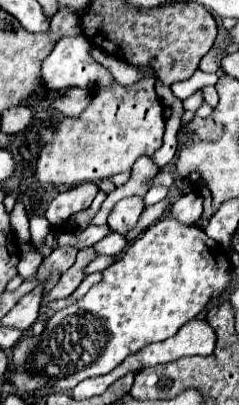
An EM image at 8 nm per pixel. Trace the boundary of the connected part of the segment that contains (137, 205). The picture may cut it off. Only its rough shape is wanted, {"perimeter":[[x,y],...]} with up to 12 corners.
{"perimeter":[[120,200],[108,218],[114,232],[128,234],[144,212],[144,200]]}

